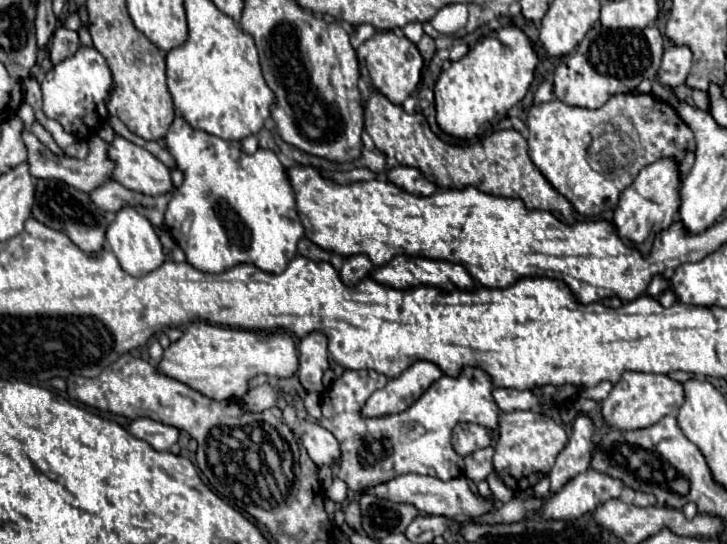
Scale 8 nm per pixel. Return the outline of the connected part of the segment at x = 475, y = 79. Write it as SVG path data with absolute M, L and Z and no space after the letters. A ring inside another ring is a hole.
M503 27L477 41L477 45L463 59L451 63L435 83L435 109L441 131L457 139L471 139L495 129L507 111L525 97L537 61L529 37L517 27Z

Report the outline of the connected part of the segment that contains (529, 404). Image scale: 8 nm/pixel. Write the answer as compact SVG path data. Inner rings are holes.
M497 387L493 391L493 397L503 413L511 413L517 409L539 409L539 395L535 389L519 391L519 389L505 389Z

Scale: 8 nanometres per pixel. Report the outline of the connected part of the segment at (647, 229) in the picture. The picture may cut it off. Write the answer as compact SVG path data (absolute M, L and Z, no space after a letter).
M659 159L649 167L641 169L637 179L621 191L619 203L613 211L613 225L617 235L623 239L627 247L639 249L643 257L649 255L653 239L657 233L667 229L675 221L675 213L679 209L679 173L677 161L673 159Z

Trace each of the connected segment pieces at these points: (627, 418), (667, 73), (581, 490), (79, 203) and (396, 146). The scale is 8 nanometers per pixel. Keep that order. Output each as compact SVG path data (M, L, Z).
M627 371L617 385L613 385L609 397L603 401L603 419L621 431L627 429L643 429L665 415L677 415L679 407L683 405L685 391L683 383L671 379L669 375L655 375L655 373L631 373Z
M673 45L669 51L663 53L663 61L659 67L659 81L671 87L685 83L691 71L691 59L693 53L687 45Z
M585 471L571 479L559 493L549 497L541 513L553 519L577 519L593 511L593 507L619 497L623 487L623 483L609 479L609 475L601 475L599 471Z
M35 179L35 203L33 203L33 217L47 227L53 227L57 231L63 231L77 247L81 247L87 253L101 251L105 241L107 223L103 219L103 211L93 207L93 201L87 193L67 185L65 181L57 179Z
M373 93L371 101L365 105L365 127L375 147L387 157L399 161L399 165L419 169L425 179L437 185L437 189L465 189L471 185L489 195L521 199L527 209L549 211L563 223L575 223L573 205L561 193L557 193L533 165L527 155L527 141L521 137L521 133L517 133L515 129L497 131L483 139L483 143L475 143L469 147L451 147L429 129L429 123L425 133L425 123L427 119L421 113L409 115L403 111L401 105L391 103L381 93Z

